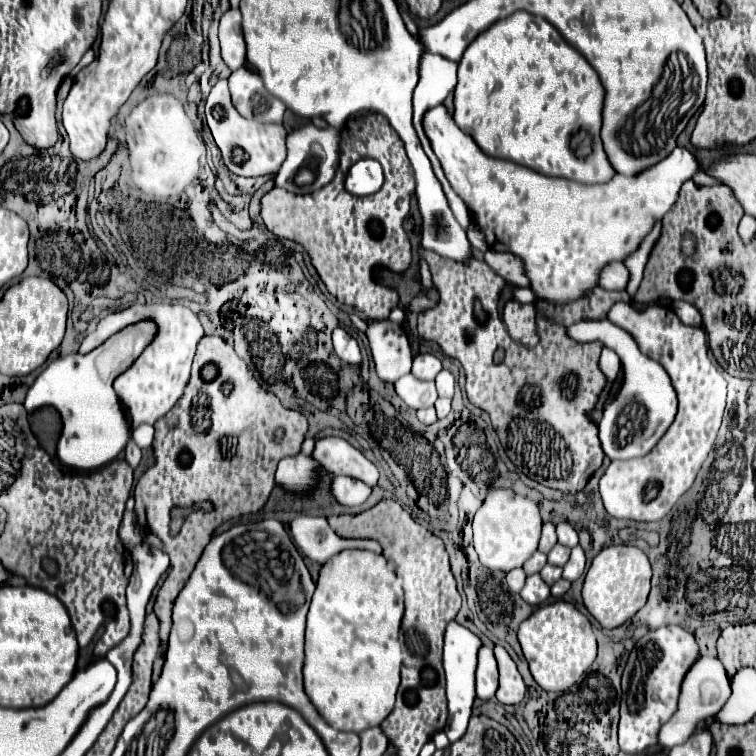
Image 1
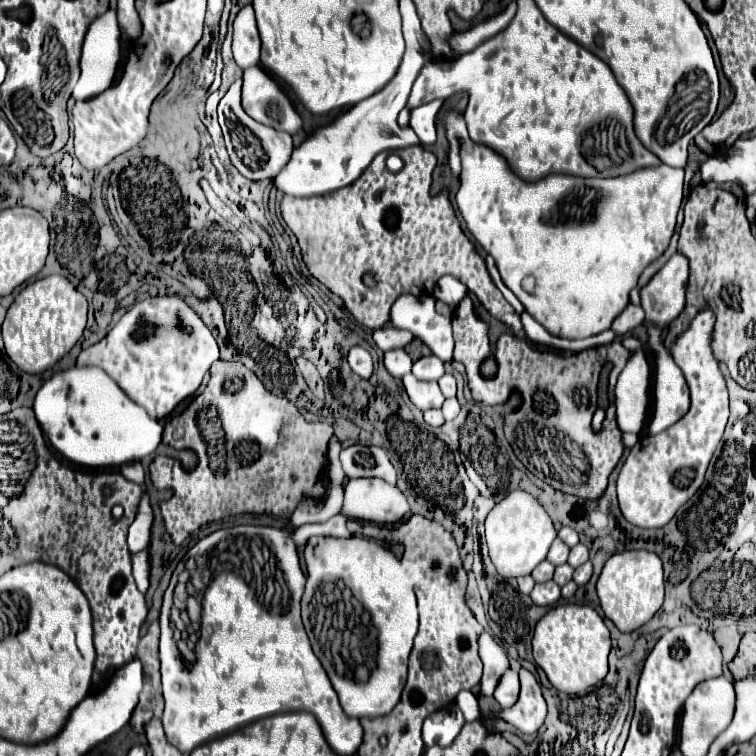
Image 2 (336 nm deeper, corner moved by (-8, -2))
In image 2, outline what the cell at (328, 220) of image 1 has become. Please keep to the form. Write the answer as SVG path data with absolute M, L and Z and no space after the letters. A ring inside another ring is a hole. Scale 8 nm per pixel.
M408 146L408 148L402 148L402 150L396 150L396 154L398 154L398 156L400 156L400 158L404 160L404 168L402 168L400 172L396 172L396 174L392 174L392 172L388 172L388 170L386 170L386 166L384 166L384 160L386 160L386 156L388 156L388 154L390 154L388 150L386 150L386 152L380 152L380 154L378 154L378 156L376 156L376 158L372 160L372 164L370 164L370 166L368 166L368 168L364 170L364 174L362 174L362 176L360 176L360 178L358 178L356 182L352 182L350 186L344 186L344 188L340 188L340 190L334 190L334 192L330 192L330 194L324 194L324 196L314 196L314 198L294 198L294 196L284 196L284 198L282 198L282 202L280 202L280 210L282 210L282 218L284 218L284 222L288 224L288 228L290 228L290 230L292 230L294 234L296 234L296 238L298 238L298 244L300 244L300 248L302 248L302 258L304 258L304 262L306 262L306 266L308 266L308 270L310 270L310 274L312 274L314 278L318 278L318 280L320 280L320 282L322 282L324 286L328 286L328 288L330 288L330 290L332 290L332 292L334 292L336 296L340 296L340 298L344 300L344 304L346 304L346 308L350 310L350 314L352 314L352 316L354 316L354 318L356 318L356 320L358 320L360 324L364 324L364 326L368 326L368 328L372 328L372 330L376 330L376 328L382 328L384 324L388 324L388 322L390 322L390 308L392 308L392 304L394 304L394 300L396 300L396 298L398 298L400 294L426 294L426 292L432 292L432 288L436 286L436 282L438 282L438 280L440 280L442 276L446 276L446 274L450 274L450 276L454 276L454 278L458 278L458 280L462 280L462 284L466 284L466 288L468 288L470 292L474 292L474 294L478 296L478 300L482 302L482 306L484 306L484 308L486 308L486 310L488 310L488 312L490 312L490 314L492 314L494 318L498 318L500 322L504 322L504 324L506 324L506 326L508 326L508 328L510 328L510 330L512 330L512 332L516 334L516 338L522 338L522 340L526 340L526 332L524 332L524 328L522 328L522 322L520 322L520 316L518 316L518 314L514 312L514 308L512 308L512 306L510 306L510 304L506 302L506 298L502 296L502 292L500 292L500 290L498 290L498 288L494 286L494 282L492 282L492 278L490 278L490 274L488 274L488 270L486 270L486 264L484 264L484 260L482 260L482 258L480 258L480 256L476 254L476 250L474 250L474 246L472 246L472 242L470 242L470 240L468 240L468 238L464 236L464 232L460 230L460 224L458 224L458 220L456 220L456 216L454 216L454 210L452 210L452 205L450 203L449 196L448 196L448 190L447 190L447 201L441 201L440 199L441 196L444 196L446 194L438 194L436 196L432 196L430 194L430 182L432 182L432 170L434 170L434 166L436 166L436 156L434 156L434 154L430 152L430 150L424 150L422 146ZM364 274L370 274L370 276L374 278L374 282L376 282L376 284L374 284L374 286L366 286L366 284L364 284Z

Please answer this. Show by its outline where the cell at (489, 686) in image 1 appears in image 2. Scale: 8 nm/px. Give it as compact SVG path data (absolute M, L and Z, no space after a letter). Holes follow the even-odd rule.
M506 670L502 674L496 690L494 690L494 698L498 700L498 704L502 708L510 708L514 704L514 700L518 698L518 688L520 688L520 684L518 684L518 672Z

